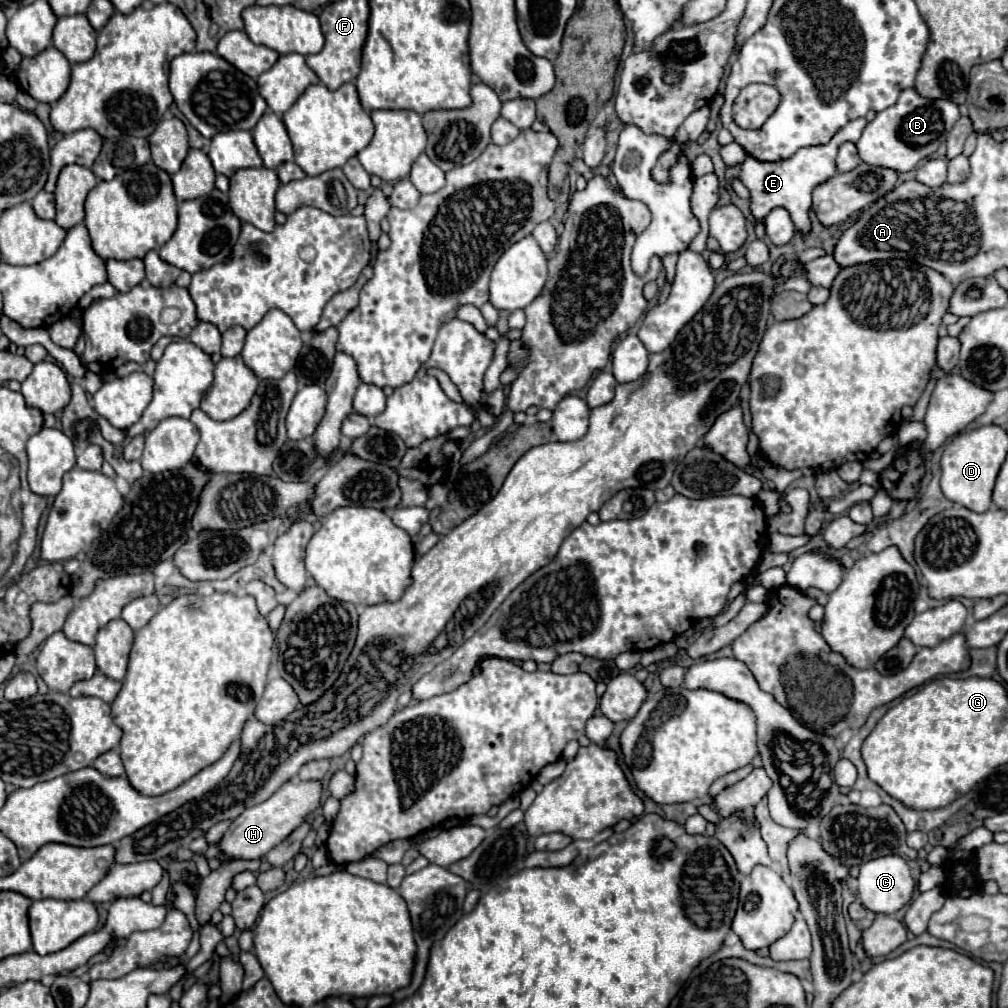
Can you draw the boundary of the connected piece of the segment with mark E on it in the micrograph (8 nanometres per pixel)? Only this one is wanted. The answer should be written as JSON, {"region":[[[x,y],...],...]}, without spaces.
{"region":[[[864,117],[848,121],[832,137],[832,141],[828,145],[804,147],[804,149],[796,151],[792,157],[782,159],[782,161],[762,163],[762,161],[758,161],[758,159],[754,159],[750,155],[742,161],[742,165],[740,165],[740,179],[742,179],[742,183],[750,191],[750,213],[756,219],[756,235],[758,235],[758,239],[764,239],[764,235],[766,235],[764,219],[768,217],[768,213],[774,207],[784,207],[790,213],[790,219],[792,219],[796,231],[810,233],[812,223],[810,223],[810,215],[808,213],[810,213],[810,207],[812,207],[812,191],[814,191],[814,187],[822,185],[824,181],[828,181],[830,177],[836,175],[836,163],[834,163],[834,159],[836,159],[838,147],[842,143],[846,143],[846,141],[856,143],[860,139],[860,133],[866,127],[866,123],[868,121]]]}

